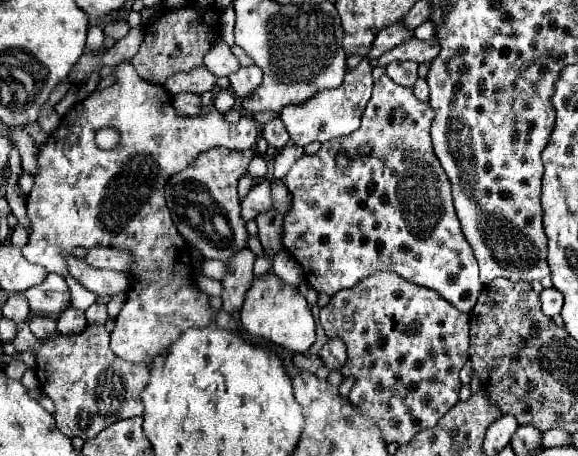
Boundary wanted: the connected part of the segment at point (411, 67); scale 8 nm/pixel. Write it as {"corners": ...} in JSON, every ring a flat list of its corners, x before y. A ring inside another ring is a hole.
{"corners":[[394,62,386,66,386,74,400,86,414,86,418,78,418,64,416,62]]}

